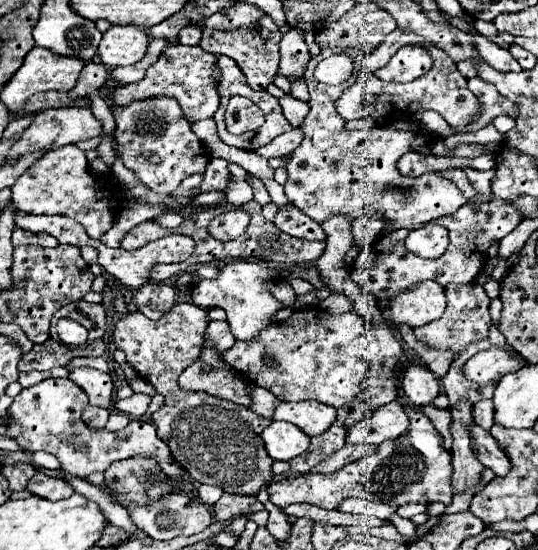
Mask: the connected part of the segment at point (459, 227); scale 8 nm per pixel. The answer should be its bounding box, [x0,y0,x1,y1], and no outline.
[352,199,522,299]

